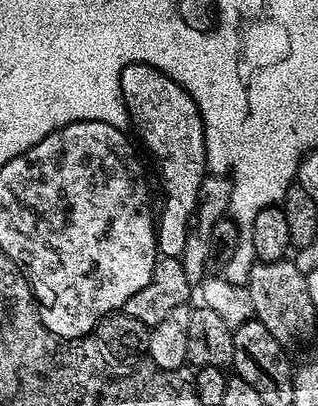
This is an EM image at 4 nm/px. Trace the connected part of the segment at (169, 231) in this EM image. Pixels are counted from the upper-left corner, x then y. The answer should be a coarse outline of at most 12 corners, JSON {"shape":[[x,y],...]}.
{"shape":[[147,63],[119,84],[155,158],[158,254],[178,259],[208,174],[203,118]]}

